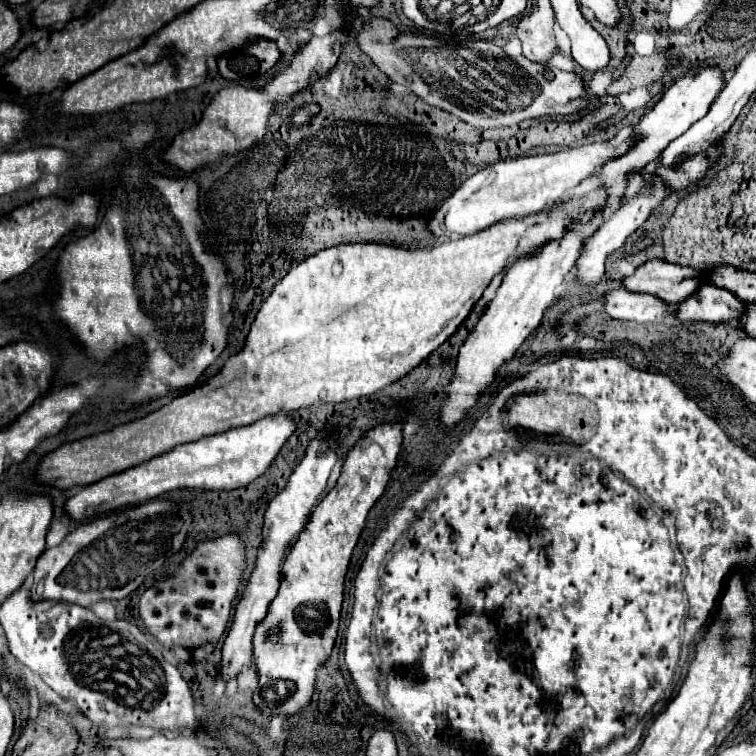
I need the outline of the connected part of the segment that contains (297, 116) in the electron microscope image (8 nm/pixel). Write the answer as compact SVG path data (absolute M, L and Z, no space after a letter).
M304 103L298 111L294 111L292 123L294 123L294 125L304 125L304 123L308 123L308 119L310 119L312 115L316 115L316 113L318 113L318 105L308 105L308 103Z

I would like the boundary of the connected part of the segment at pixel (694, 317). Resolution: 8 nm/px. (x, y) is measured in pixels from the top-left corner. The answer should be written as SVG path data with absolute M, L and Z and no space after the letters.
M710 285L678 303L678 317L682 321L736 321L742 315L742 303L730 291Z

